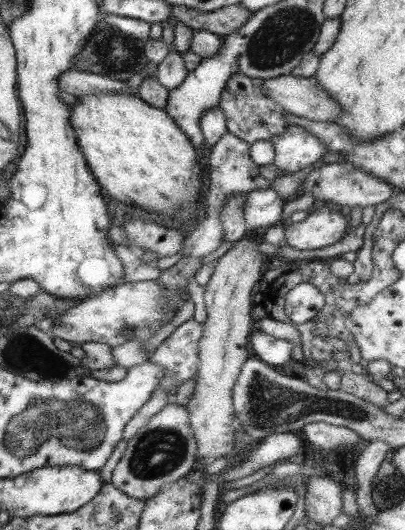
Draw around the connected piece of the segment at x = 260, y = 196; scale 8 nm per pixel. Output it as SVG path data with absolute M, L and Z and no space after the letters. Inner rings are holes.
M270 188L247 192L243 203L247 227L258 230L276 225L281 219L284 203Z

